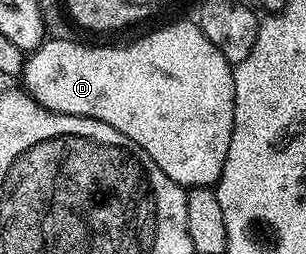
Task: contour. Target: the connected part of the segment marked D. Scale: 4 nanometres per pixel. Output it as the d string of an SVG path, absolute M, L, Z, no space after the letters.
M197 23L190 24L166 24L163 28L158 28L155 32L150 32L147 36L142 36L139 40L134 40L131 44L126 44L123 48L89 48L86 44L77 44L77 39L55 40L53 38L43 39L42 45L35 48L33 52L26 57L26 65L22 68L20 77L21 87L36 101L40 106L44 106L49 112L59 112L60 114L72 114L73 116L91 116L93 120L104 122L112 126L112 130L120 130L136 146L140 146L172 178L172 182L181 184L183 188L209 188L217 185L218 179L222 176L224 170L224 158L228 158L228 142L232 142L232 126L234 125L234 69L226 61L224 54L198 27Z

